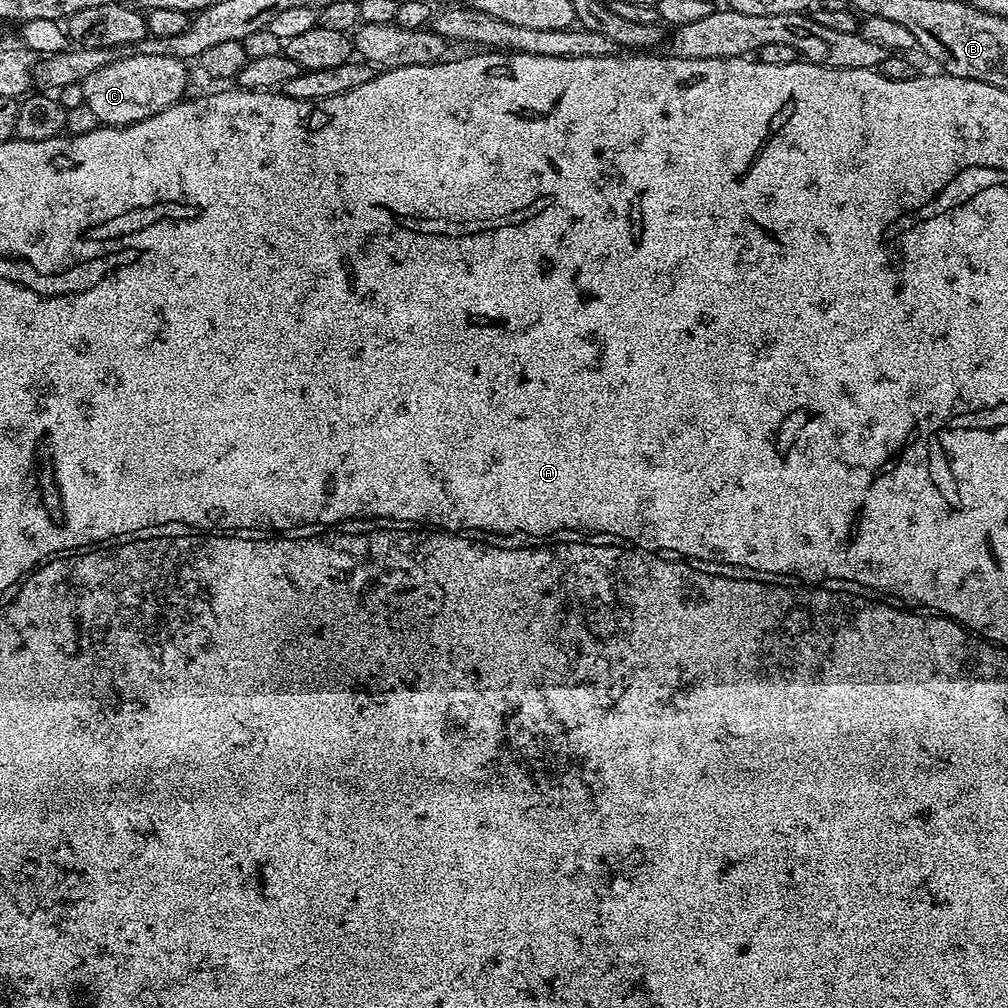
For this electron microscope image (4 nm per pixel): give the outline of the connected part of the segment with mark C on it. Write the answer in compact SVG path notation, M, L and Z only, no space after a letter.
M125 54L121 60L94 70L82 81L84 104L94 110L94 118L104 126L123 128L125 124L142 122L185 99L188 72L185 61L158 54Z

